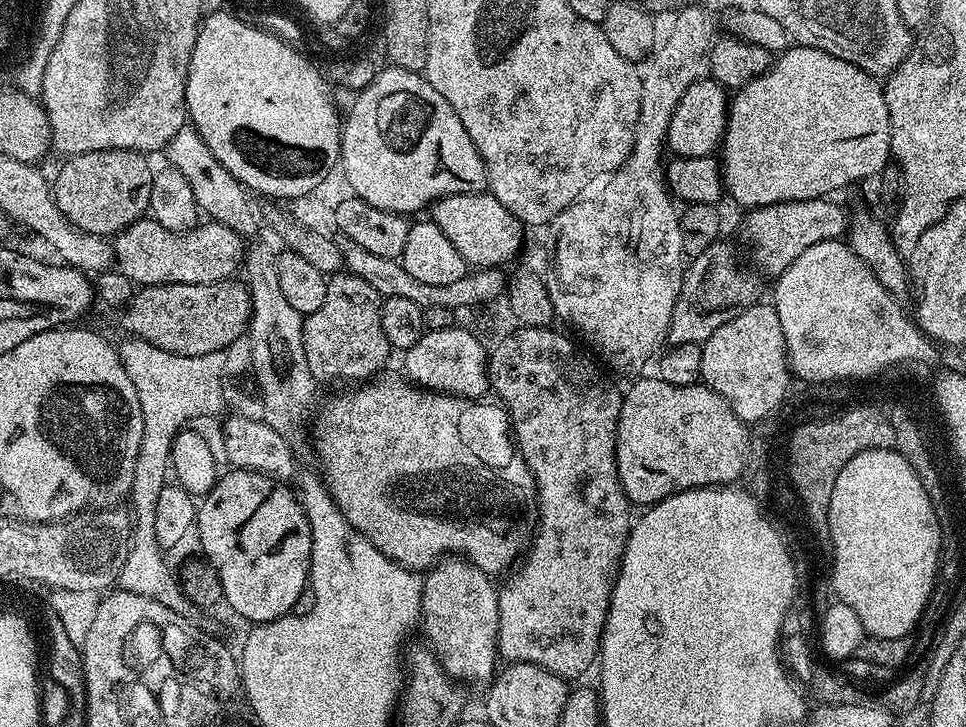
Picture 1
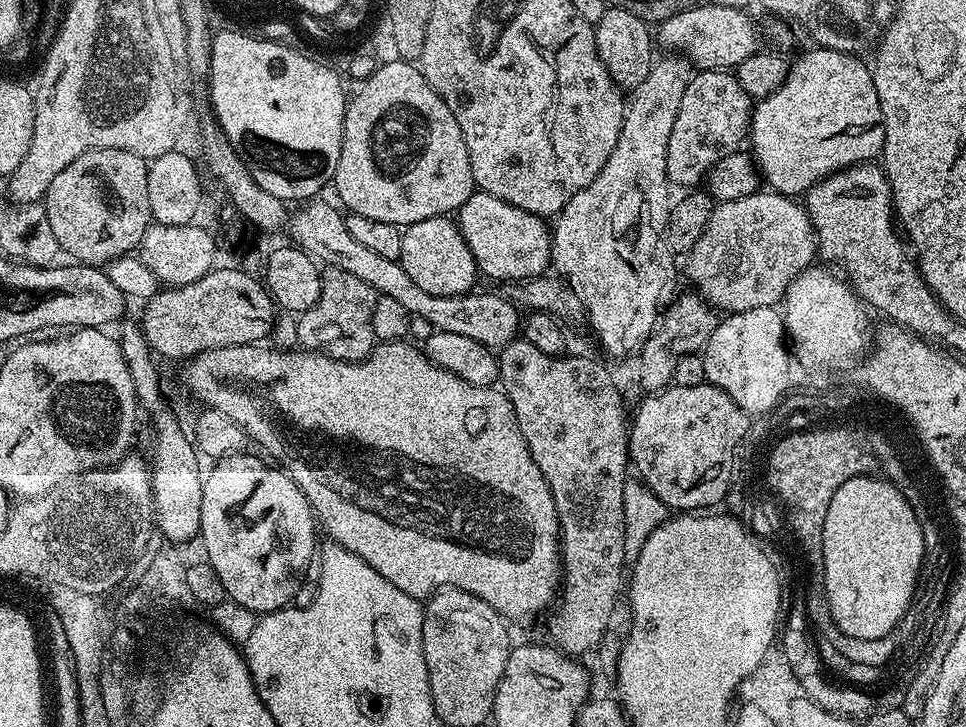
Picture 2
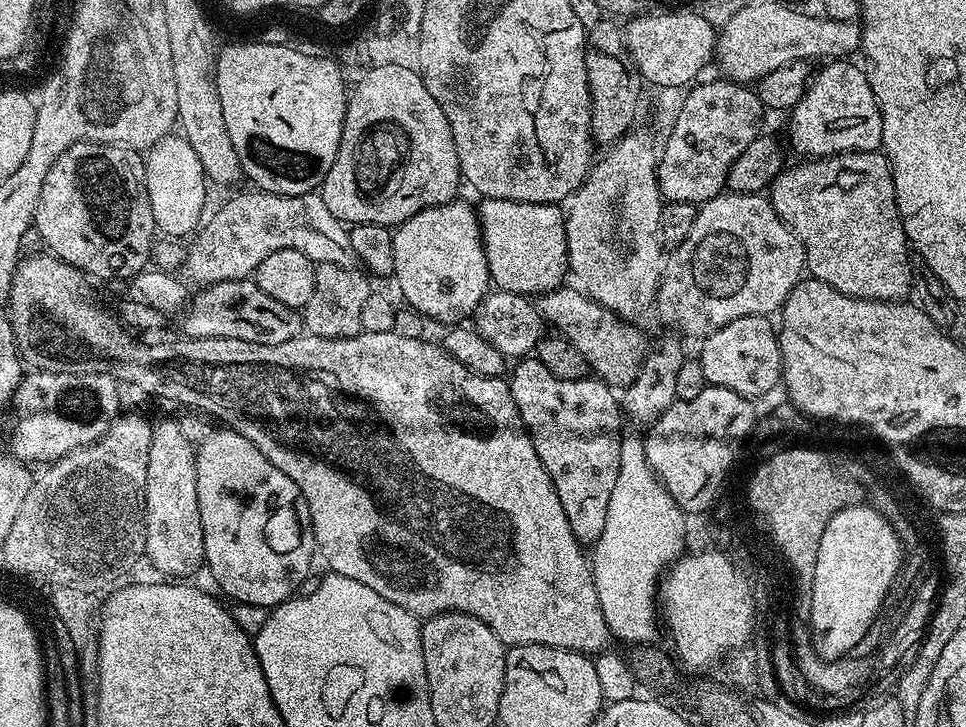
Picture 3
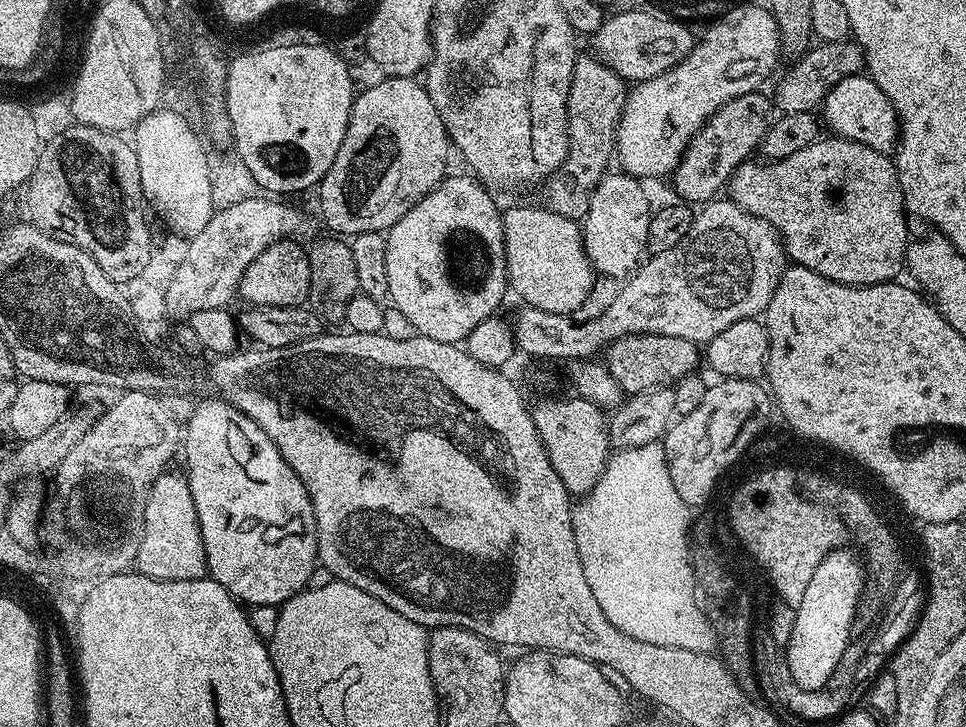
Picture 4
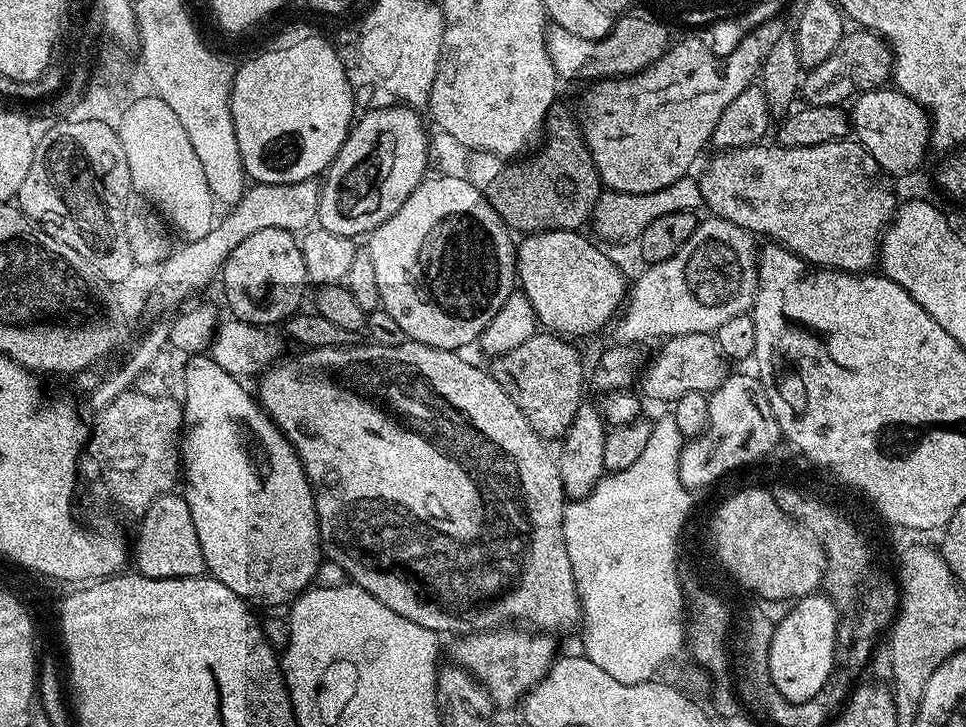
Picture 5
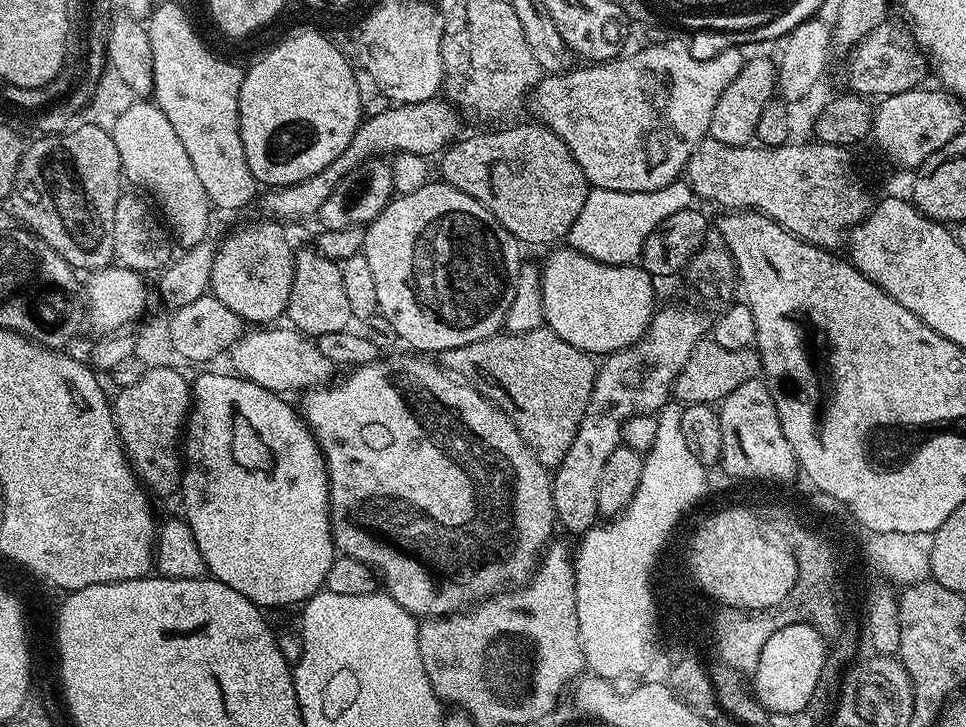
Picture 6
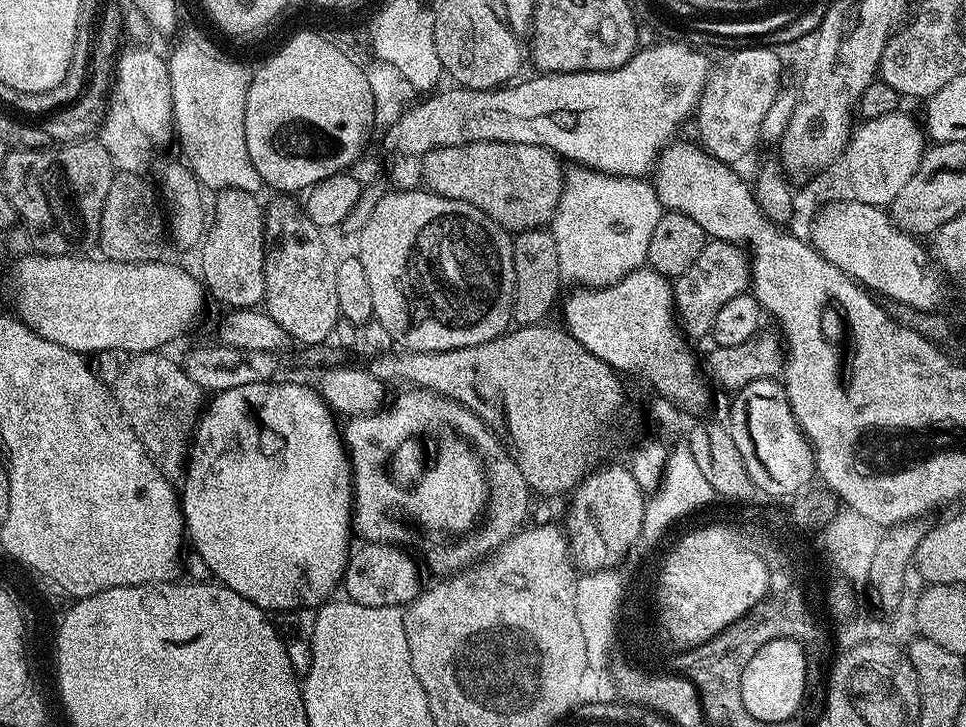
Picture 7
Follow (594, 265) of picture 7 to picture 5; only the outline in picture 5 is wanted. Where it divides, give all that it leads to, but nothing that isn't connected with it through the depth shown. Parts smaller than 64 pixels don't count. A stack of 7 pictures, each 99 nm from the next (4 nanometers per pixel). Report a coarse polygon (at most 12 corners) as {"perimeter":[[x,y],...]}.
{"perimeter":[[699,179],[653,192],[604,190],[591,227],[635,241],[662,214],[696,212]]}

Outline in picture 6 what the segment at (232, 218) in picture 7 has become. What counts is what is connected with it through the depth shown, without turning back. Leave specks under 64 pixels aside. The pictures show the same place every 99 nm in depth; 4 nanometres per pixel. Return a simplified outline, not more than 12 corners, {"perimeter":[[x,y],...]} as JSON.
{"perimeter":[[272,218],[219,242],[211,295],[252,326],[287,313],[296,252]]}

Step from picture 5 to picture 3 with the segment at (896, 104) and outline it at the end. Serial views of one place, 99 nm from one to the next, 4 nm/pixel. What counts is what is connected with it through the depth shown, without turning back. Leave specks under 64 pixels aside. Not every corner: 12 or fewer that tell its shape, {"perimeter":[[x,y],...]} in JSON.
{"perimeter":[[836,58],[790,110],[800,158],[875,152],[882,114],[859,63]]}

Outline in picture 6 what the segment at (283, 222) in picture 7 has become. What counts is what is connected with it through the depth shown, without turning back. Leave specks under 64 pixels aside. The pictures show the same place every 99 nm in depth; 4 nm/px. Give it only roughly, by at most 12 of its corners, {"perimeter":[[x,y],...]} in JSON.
{"perimeter":[[296,252],[286,320],[309,338],[354,317],[339,263]]}

